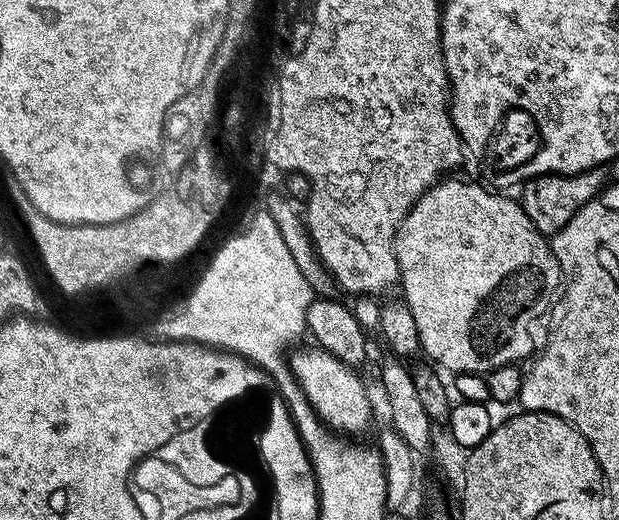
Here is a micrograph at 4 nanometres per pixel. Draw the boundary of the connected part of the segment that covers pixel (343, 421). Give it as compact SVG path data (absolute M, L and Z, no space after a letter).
M309 346L310 348L293 349L289 357L290 373L302 388L306 395L306 401L314 407L314 413L327 429L338 434L350 434L346 432L362 432L371 426L372 417L365 393L367 381L357 376L351 365L340 362L332 354L328 354L322 348Z

